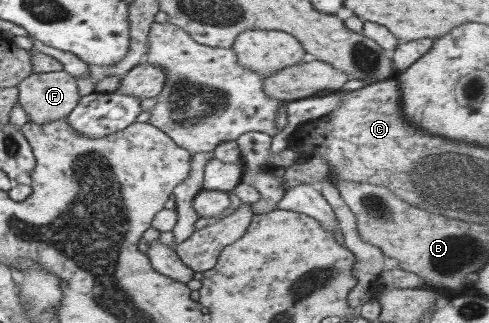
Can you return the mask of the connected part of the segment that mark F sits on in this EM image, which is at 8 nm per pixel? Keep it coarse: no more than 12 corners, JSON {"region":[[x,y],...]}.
{"region":[[63,69],[32,73],[16,89],[28,121],[65,119],[80,99]]}

